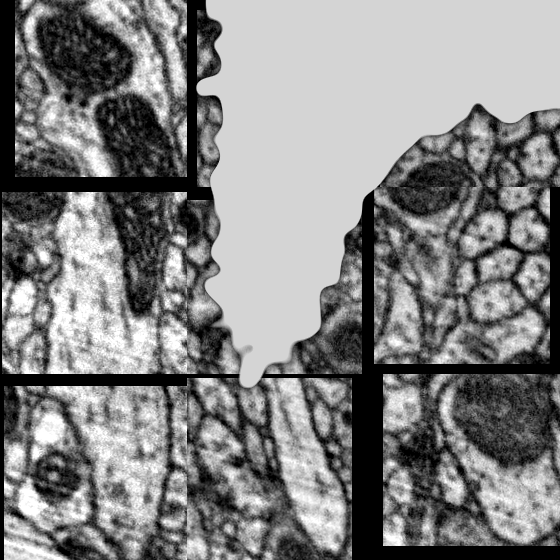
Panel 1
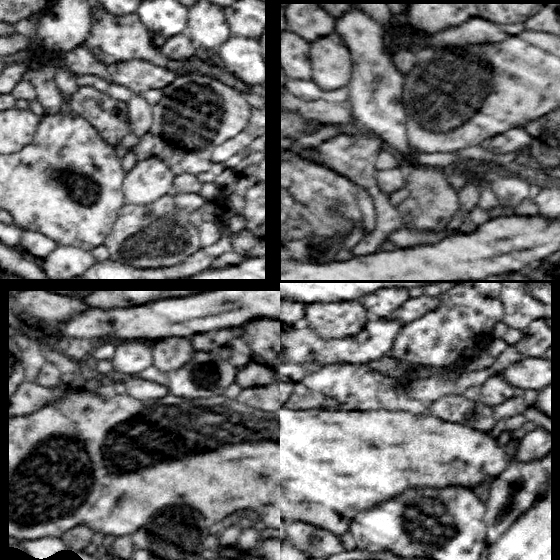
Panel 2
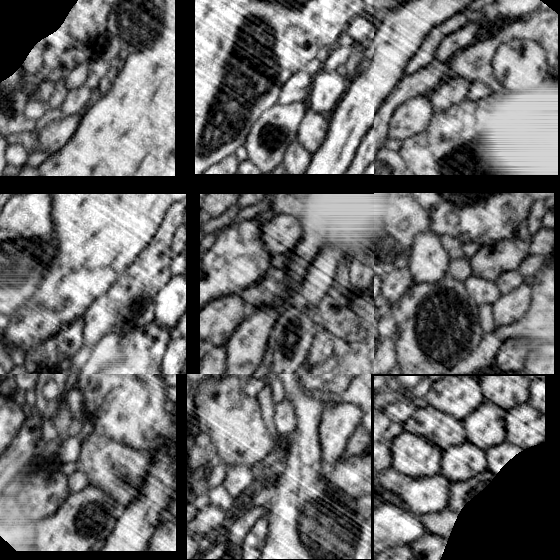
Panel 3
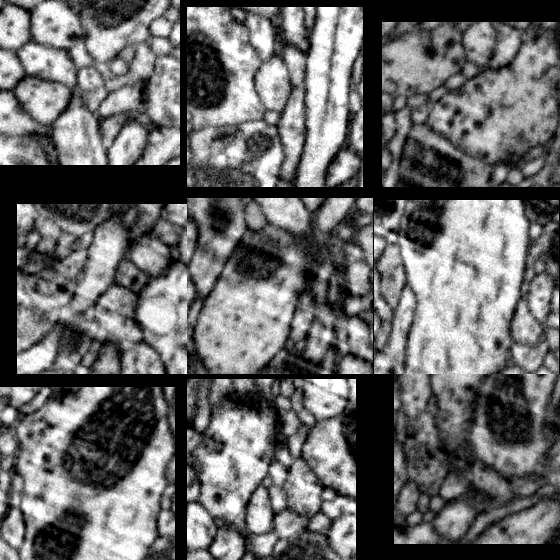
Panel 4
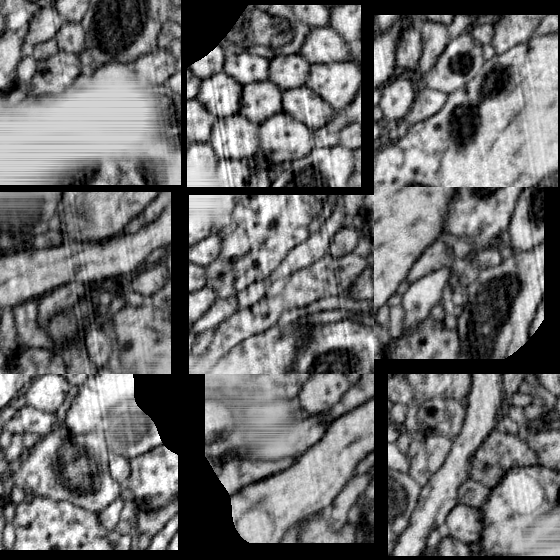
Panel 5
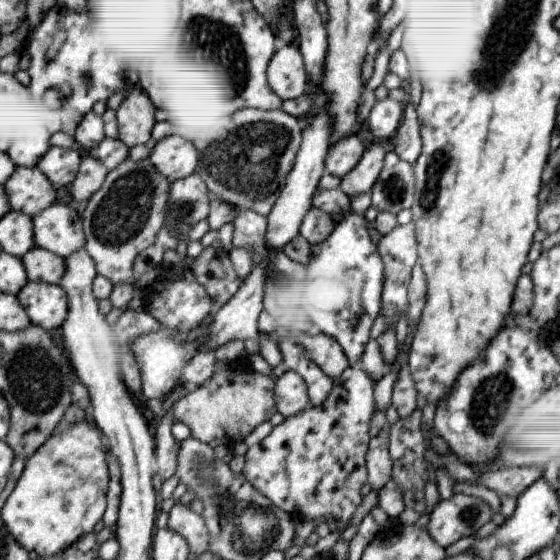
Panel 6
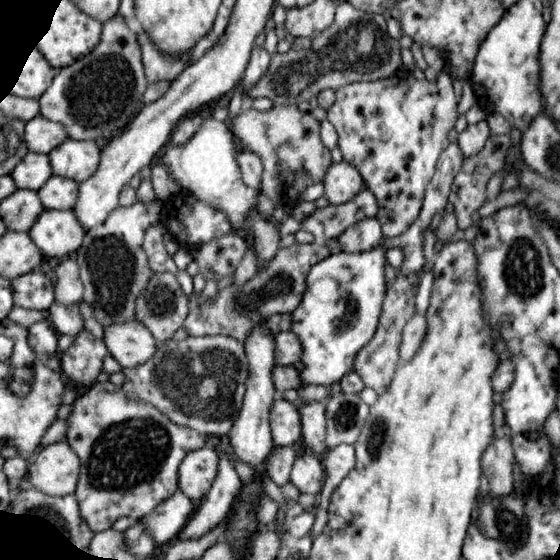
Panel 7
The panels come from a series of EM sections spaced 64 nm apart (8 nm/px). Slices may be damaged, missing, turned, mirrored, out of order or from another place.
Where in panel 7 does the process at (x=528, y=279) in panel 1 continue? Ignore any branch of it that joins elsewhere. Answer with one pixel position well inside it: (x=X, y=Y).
(x=33, y=172)

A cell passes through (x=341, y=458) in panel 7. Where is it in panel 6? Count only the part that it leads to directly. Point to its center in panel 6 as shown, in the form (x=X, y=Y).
(x=408, y=145)

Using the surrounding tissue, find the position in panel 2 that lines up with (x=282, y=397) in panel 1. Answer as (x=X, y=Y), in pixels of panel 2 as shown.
(x=396, y=270)

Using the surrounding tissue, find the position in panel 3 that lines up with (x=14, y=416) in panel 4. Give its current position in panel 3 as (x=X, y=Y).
(x=368, y=1)

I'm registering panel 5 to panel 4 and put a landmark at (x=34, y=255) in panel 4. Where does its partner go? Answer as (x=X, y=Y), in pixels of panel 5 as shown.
(x=402, y=428)

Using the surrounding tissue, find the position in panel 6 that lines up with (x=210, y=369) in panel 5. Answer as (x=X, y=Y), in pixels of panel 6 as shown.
(x=412, y=324)

